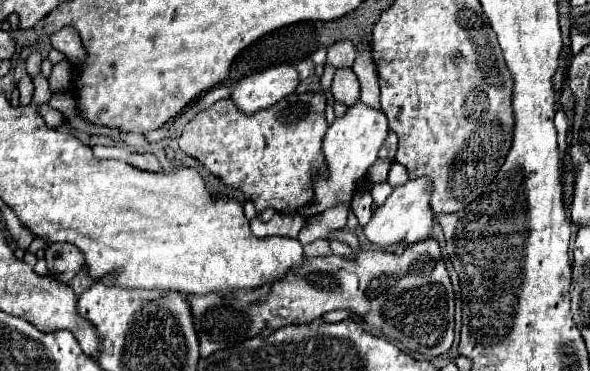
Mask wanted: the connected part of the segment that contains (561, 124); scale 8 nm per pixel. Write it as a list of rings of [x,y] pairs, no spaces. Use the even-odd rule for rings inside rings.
[[[562,108],[556,111],[556,114],[554,117],[554,125],[557,131],[557,142],[558,142],[558,147],[559,147],[559,156],[560,156],[559,163],[562,169],[563,157],[568,148],[566,139],[567,139],[567,132],[569,128],[568,119]]]

